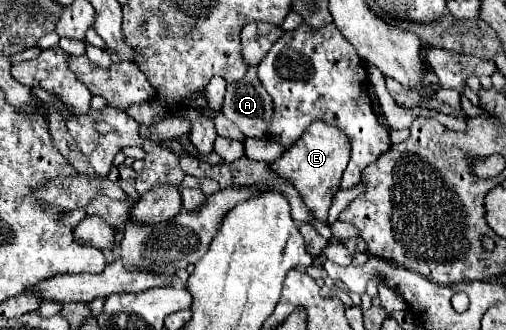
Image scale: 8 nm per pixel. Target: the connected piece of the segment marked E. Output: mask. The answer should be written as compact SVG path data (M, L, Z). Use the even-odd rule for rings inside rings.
M315 121L313 125L309 125L309 129L301 135L301 139L291 149L287 149L277 161L271 163L271 169L277 175L293 181L305 205L309 207L311 215L315 215L319 221L327 221L331 199L337 191L337 185L341 183L341 175L349 161L349 151L351 151L349 137L345 137L341 129L329 125L327 121Z

